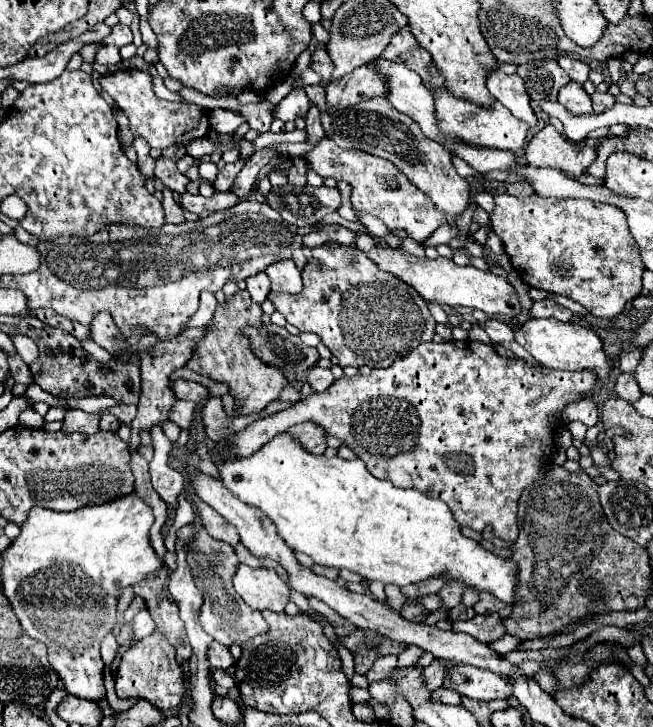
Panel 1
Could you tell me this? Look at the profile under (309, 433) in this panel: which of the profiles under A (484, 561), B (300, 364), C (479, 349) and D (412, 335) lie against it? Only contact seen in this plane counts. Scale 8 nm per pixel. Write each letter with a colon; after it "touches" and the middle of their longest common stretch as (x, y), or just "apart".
A: touches (302, 446)
B: apart
C: touches (311, 422)
D: apart

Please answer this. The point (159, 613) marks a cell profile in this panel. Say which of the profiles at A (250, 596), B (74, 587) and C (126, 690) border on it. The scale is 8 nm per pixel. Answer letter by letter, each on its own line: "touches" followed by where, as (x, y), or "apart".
A: apart
B: touches (148, 574)
C: touches (172, 645)

